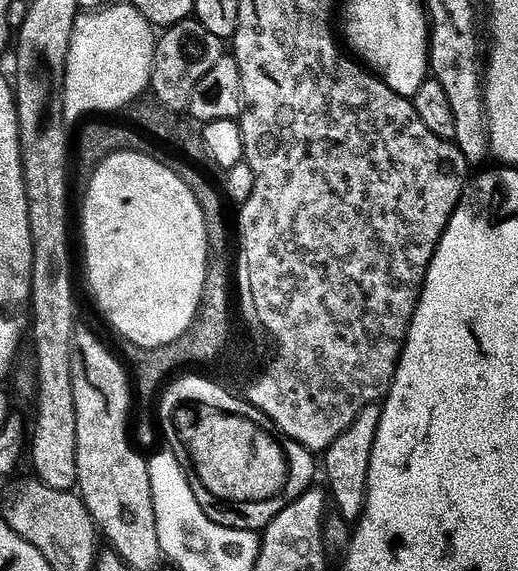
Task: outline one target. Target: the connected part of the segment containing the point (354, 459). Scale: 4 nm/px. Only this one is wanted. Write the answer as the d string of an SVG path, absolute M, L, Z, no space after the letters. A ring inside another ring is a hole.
M371 404L358 414L352 423L339 438L331 444L328 451L322 456L322 472L328 475L328 488L331 503L340 511L340 516L349 522L360 519L366 506L368 493L368 475L370 474L370 454L374 450L374 438L378 438L380 425L380 404Z

